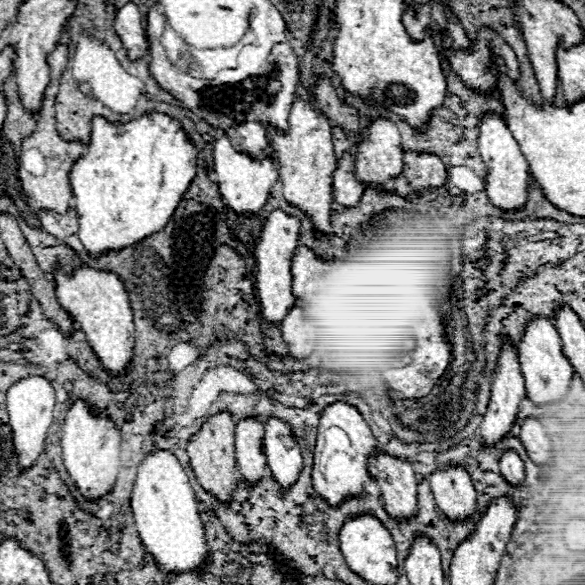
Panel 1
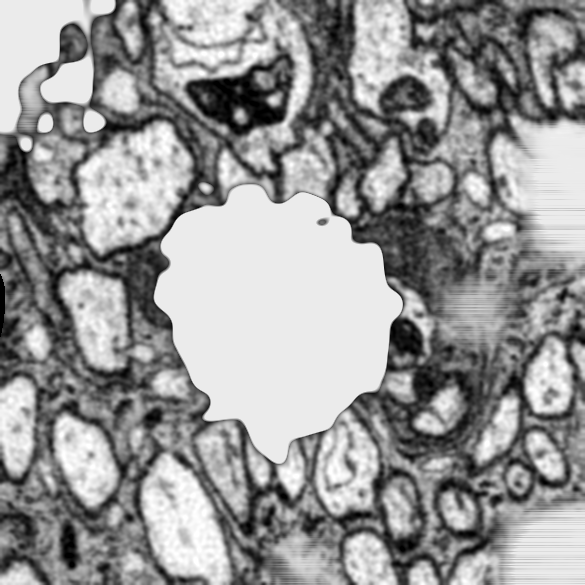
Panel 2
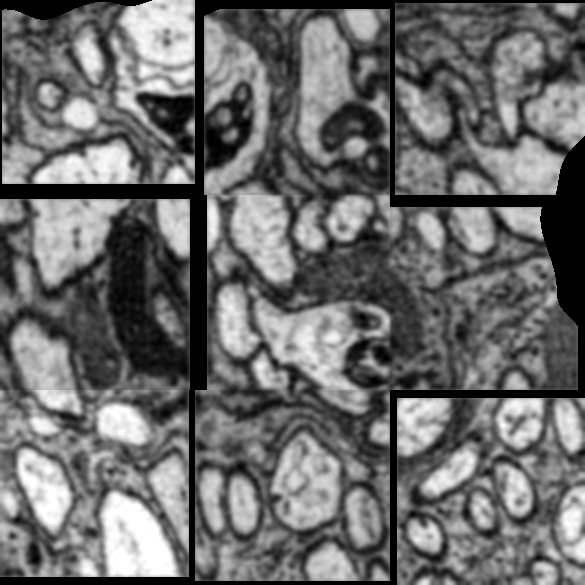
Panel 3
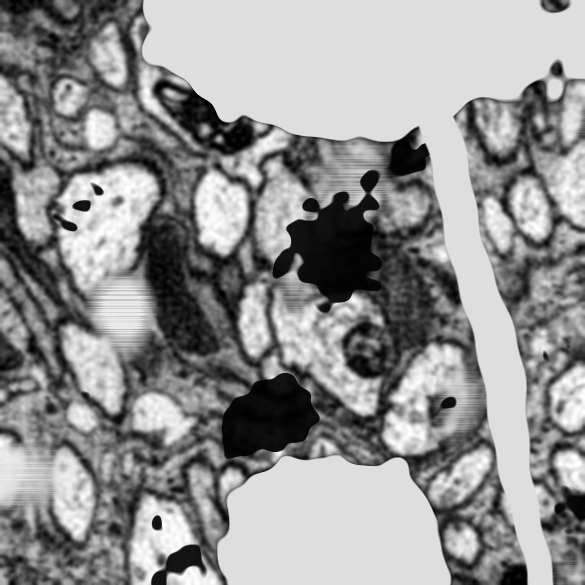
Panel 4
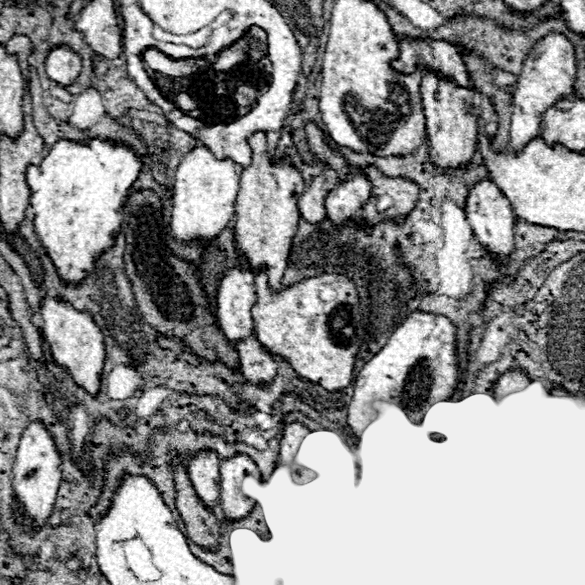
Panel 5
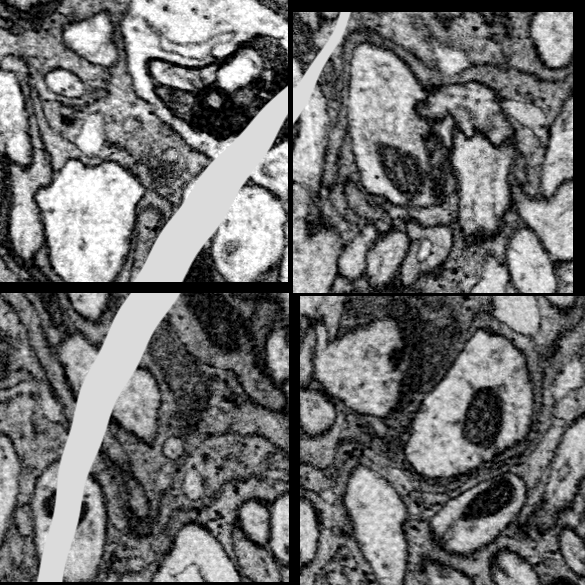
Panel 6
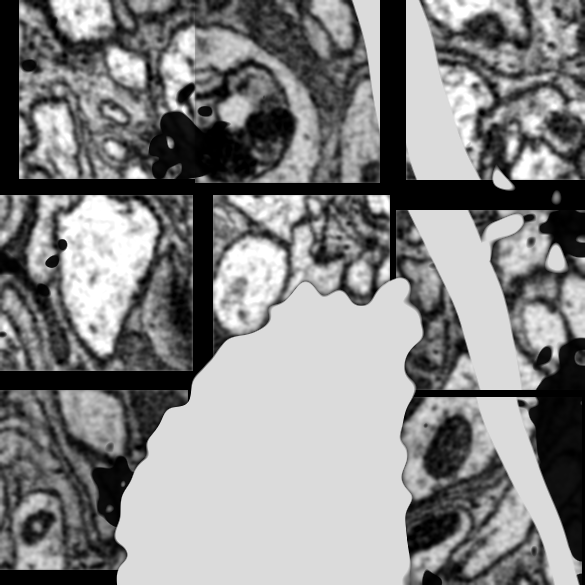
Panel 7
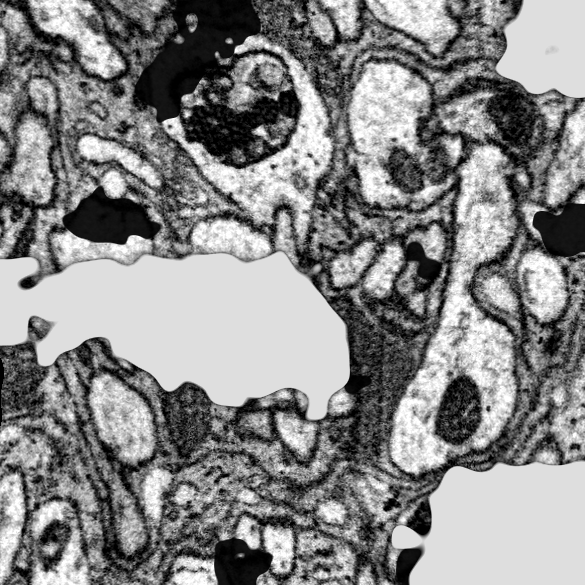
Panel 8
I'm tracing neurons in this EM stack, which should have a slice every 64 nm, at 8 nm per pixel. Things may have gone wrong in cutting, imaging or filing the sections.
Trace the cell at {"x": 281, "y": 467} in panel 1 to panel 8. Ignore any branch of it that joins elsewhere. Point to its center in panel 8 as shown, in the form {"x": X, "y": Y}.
{"x": 278, "y": 539}

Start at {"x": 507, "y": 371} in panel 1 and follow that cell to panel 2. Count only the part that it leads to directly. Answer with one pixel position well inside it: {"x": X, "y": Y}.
{"x": 501, "y": 432}

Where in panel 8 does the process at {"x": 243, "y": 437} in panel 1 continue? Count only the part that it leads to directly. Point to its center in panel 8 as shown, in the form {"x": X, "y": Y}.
{"x": 248, "y": 530}

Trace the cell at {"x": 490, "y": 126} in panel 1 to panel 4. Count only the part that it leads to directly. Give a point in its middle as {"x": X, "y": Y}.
{"x": 534, "y": 217}

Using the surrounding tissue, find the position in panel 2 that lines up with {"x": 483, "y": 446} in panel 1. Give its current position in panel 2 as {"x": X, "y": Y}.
{"x": 484, "y": 447}

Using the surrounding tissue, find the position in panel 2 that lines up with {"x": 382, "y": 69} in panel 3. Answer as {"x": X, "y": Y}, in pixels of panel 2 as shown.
{"x": 442, "y": 49}

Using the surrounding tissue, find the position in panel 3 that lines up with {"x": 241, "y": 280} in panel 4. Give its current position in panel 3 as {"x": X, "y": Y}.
{"x": 215, "y": 296}

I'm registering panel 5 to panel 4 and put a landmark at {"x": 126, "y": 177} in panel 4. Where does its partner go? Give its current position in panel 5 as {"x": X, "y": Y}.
{"x": 111, "y": 142}

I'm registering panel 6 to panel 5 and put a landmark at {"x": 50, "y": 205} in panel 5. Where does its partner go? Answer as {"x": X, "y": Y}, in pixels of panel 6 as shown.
{"x": 66, "y": 222}

